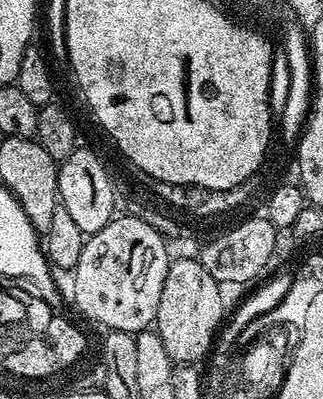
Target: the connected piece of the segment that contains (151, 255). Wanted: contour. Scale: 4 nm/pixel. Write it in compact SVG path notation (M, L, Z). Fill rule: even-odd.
M116 216L96 234L87 235L84 239L82 256L71 271L72 298L76 306L88 318L93 318L105 331L121 330L127 334L137 335L155 323L158 312L158 300L162 294L162 284L170 261L169 243L143 217Z

